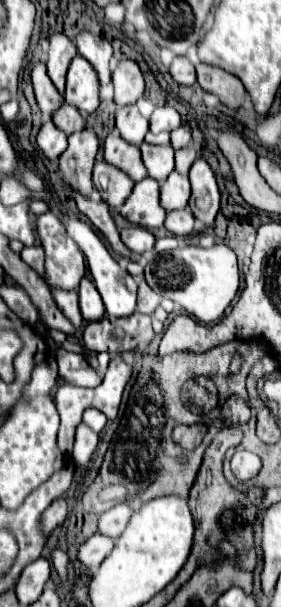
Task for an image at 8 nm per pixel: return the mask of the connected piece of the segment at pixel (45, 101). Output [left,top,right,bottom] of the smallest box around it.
[32,62,62,118]

